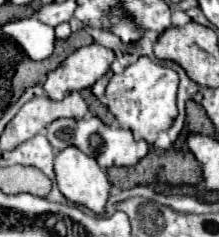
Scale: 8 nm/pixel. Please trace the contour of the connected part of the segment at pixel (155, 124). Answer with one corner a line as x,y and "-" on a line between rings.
142,56
134,64
130,64
122,74
114,74
106,86
104,104
116,116
120,128
132,130
134,138
154,142
158,132
168,130
178,116
176,108
176,90
178,90
178,74
172,68
158,66
150,58

